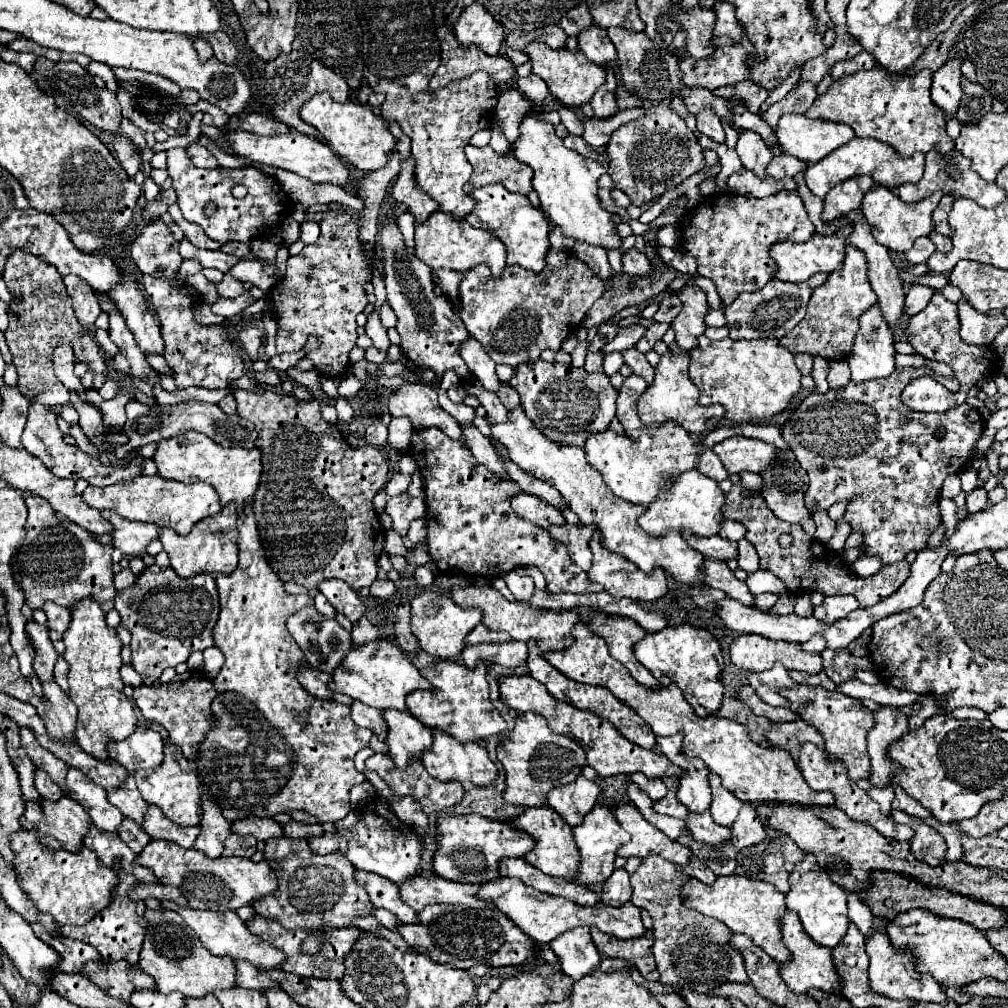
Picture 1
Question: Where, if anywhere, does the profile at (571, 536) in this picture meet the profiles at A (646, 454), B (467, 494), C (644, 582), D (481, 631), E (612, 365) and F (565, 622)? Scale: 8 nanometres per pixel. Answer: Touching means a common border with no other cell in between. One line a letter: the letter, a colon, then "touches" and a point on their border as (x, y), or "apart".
A: apart
B: touches (567, 551)
C: touches (591, 551)
D: apart
E: apart
F: apart

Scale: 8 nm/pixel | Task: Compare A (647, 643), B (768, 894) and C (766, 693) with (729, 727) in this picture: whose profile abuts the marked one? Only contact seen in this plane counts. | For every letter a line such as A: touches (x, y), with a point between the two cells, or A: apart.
A: touches (686, 701)
B: apart
C: apart

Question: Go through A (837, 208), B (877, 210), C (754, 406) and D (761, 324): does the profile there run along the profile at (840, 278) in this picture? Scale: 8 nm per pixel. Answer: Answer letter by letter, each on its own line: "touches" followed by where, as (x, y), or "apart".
A: apart
B: apart
C: touches (784, 347)
D: touches (805, 308)

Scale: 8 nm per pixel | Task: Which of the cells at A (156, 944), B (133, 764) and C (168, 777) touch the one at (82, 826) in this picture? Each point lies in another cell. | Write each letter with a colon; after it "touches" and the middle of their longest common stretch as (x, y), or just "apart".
A: apart
B: apart
C: apart

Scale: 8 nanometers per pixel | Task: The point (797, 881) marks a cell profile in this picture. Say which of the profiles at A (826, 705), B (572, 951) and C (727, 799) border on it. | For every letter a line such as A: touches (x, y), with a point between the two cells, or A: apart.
A: apart
B: apart
C: apart

